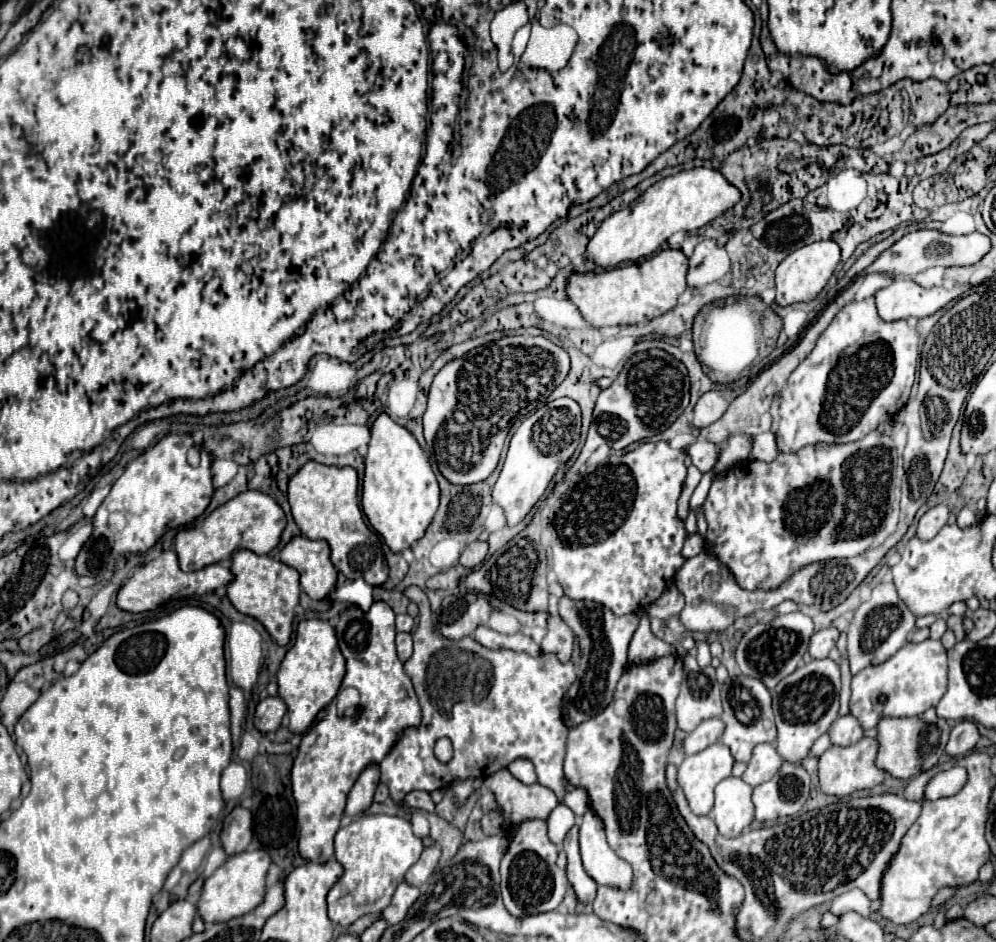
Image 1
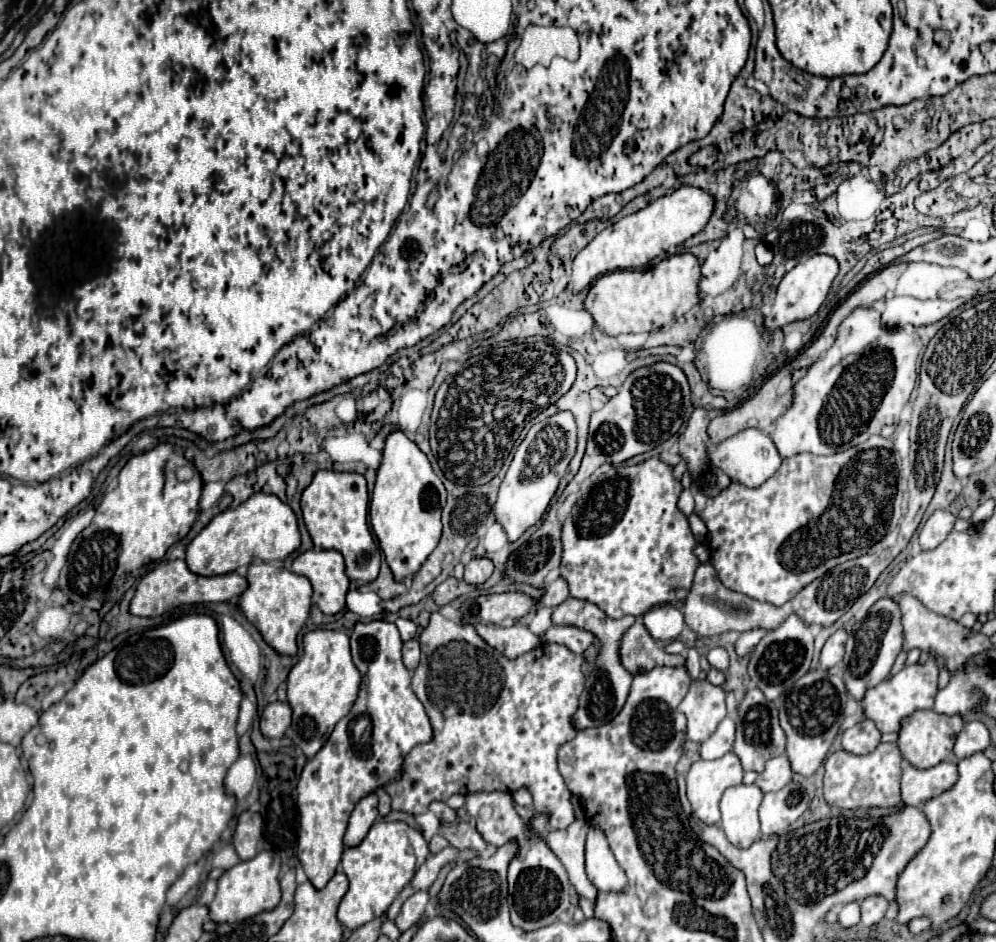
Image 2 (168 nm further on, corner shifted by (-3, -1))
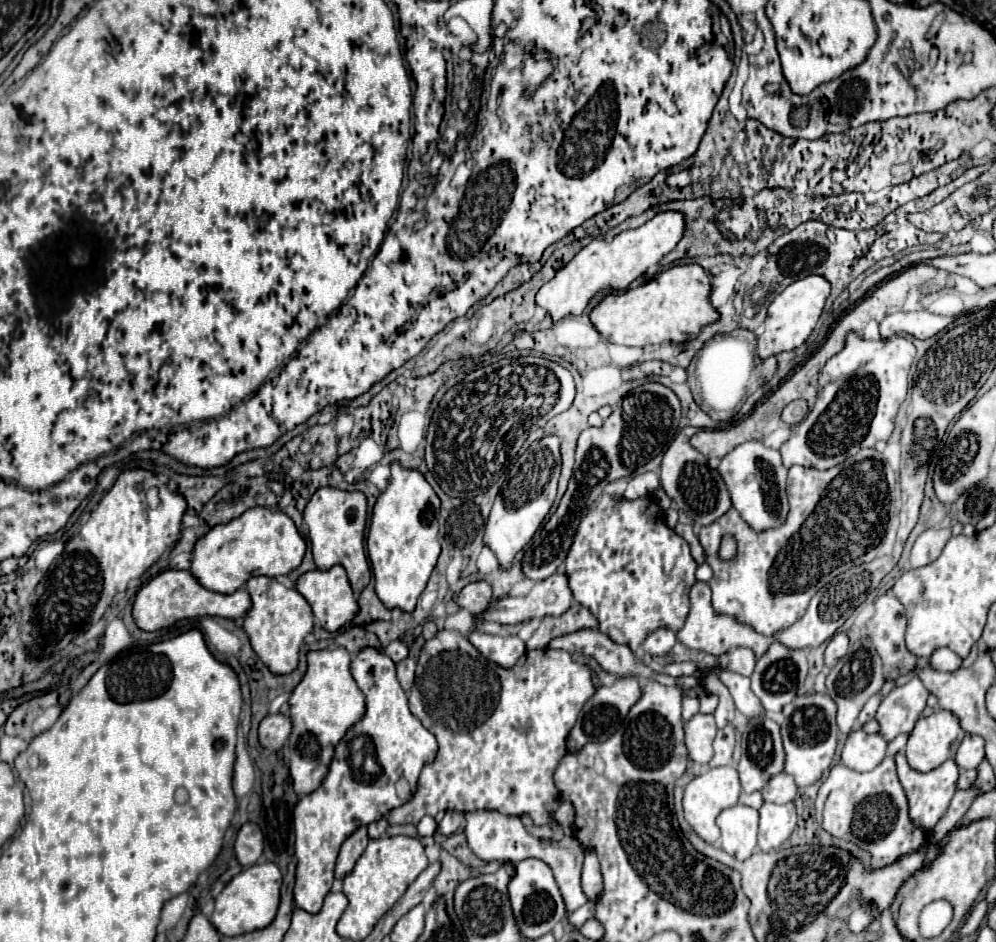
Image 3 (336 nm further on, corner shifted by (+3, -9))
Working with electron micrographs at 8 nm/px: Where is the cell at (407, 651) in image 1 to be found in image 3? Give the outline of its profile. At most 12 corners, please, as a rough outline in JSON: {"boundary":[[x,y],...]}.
{"boundary":[[414,659],[396,665],[398,681],[408,693],[414,685]]}

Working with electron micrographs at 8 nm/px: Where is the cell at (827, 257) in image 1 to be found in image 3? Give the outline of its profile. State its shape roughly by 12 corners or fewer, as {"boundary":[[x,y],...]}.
{"boundary":[[808,275],[768,307],[758,357],[800,347],[814,331],[830,283]]}

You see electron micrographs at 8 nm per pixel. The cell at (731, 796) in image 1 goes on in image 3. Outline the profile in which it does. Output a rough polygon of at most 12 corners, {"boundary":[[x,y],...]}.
{"boundary":[[734,805],[718,815],[720,847],[738,861],[756,849],[758,811]]}

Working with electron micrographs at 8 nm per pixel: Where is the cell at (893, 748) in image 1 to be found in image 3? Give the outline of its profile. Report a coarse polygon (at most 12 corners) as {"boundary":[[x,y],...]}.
{"boundary":[[938,709],[918,719],[906,745],[912,769],[932,771],[966,737]]}

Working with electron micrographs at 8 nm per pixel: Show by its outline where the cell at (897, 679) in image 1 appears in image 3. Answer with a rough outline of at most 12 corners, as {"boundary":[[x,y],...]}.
{"boundary":[[918,675],[882,699],[876,721],[892,741],[910,733],[930,693]]}

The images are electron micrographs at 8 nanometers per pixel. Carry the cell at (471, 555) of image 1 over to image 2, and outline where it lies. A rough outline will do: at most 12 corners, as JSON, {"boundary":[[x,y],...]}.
{"boundary":[[474,557],[464,565],[464,581],[484,583],[492,575],[490,559]]}

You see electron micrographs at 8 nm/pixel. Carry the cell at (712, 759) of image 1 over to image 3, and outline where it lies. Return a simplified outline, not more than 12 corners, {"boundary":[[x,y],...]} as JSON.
{"boundary":[[714,767],[684,791],[684,817],[710,845],[740,797],[738,771]]}

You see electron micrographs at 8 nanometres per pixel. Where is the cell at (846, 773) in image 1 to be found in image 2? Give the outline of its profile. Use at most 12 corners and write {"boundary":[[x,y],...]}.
{"boundary":[[894,743],[868,755],[826,759],[832,807],[900,801],[902,757]]}

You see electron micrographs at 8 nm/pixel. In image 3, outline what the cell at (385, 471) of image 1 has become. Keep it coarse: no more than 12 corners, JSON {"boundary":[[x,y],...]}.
{"boundary":[[392,463],[366,547],[376,595],[412,613],[440,555],[440,499]]}

